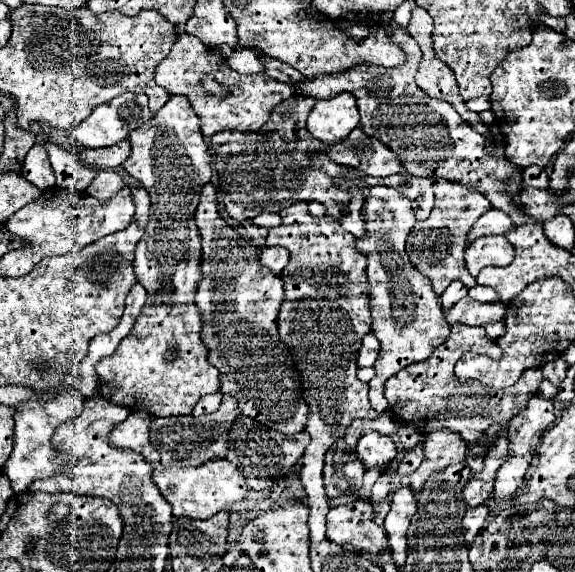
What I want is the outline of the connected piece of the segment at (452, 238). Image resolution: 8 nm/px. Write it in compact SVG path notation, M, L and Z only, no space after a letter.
M445 180L435 182L435 206L431 210L429 222L425 222L425 226L421 226L421 230L409 232L407 254L409 254L411 264L431 280L437 296L453 280L461 280L465 286L477 284L475 278L465 268L465 258L463 258L465 232L469 232L469 226L473 226L473 222L477 222L477 218L489 208L491 208L489 200L477 190L469 190L457 182L445 182Z

